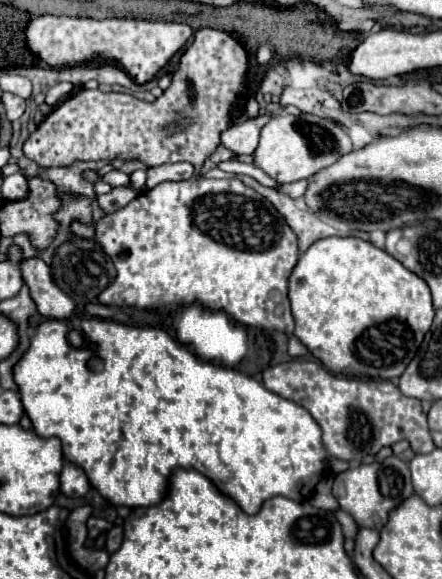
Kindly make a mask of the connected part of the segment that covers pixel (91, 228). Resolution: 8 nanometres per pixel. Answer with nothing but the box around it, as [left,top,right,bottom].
[71,221,95,239]

